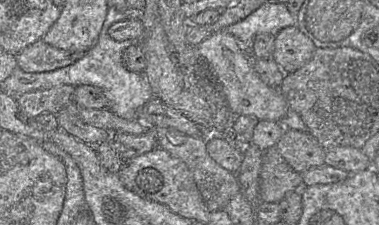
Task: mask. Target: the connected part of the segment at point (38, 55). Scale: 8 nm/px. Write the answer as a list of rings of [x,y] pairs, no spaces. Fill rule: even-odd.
[[[40,39],[21,50],[16,59],[24,72],[47,72],[73,64],[85,54],[56,48]]]

